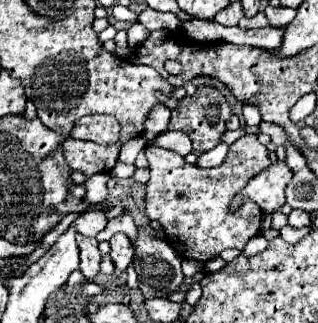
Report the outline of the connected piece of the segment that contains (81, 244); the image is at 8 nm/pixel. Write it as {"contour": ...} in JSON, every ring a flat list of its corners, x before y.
{"contour":[[77,233,77,247,81,251,79,269,87,279,93,279,99,273,99,263,101,263,101,253,97,249,97,239,87,239,81,233]]}

